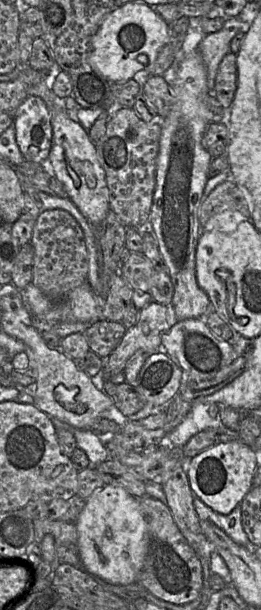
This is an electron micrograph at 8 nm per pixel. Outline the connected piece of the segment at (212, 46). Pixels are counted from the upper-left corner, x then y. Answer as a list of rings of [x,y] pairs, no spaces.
[[[229,17],[217,32],[206,35],[198,46],[207,73],[209,94],[214,95],[215,77],[225,55],[230,53],[230,42],[242,29],[240,17]]]

